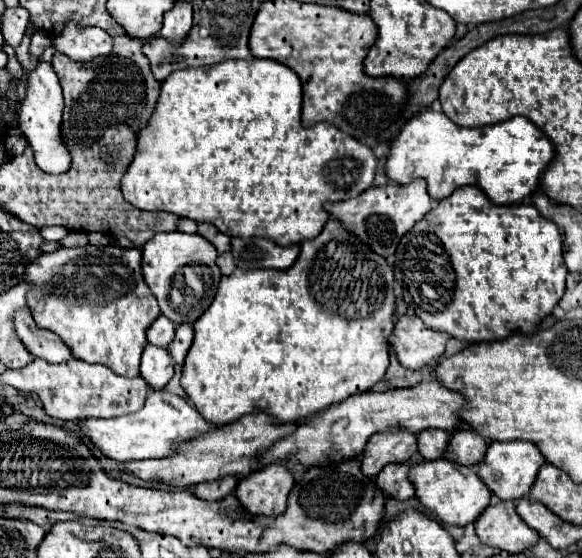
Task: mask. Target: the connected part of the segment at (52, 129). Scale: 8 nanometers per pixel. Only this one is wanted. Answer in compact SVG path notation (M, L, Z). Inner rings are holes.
M39 60L37 66L29 72L27 84L25 84L25 98L19 102L17 120L19 130L25 134L27 142L31 144L35 152L35 162L41 170L51 174L61 174L69 170L69 152L61 140L59 126L61 126L61 114L63 114L63 94L59 86L59 78L53 70L53 66L45 60Z

